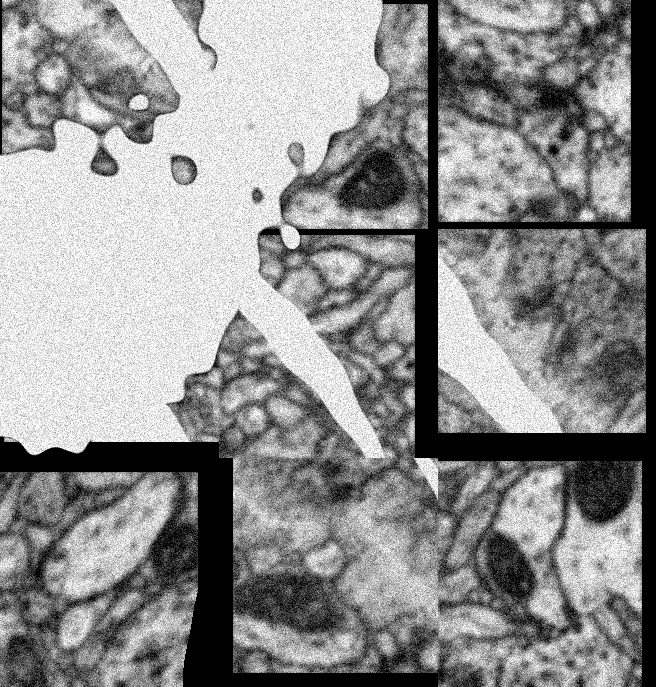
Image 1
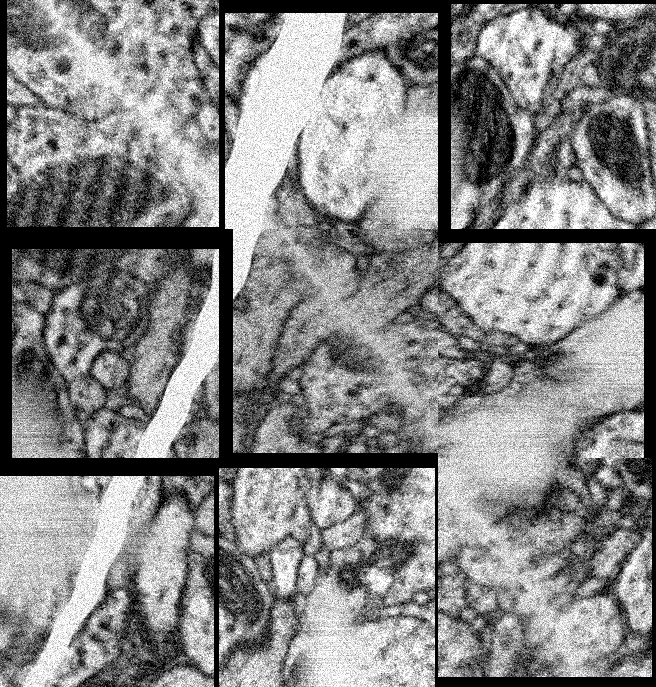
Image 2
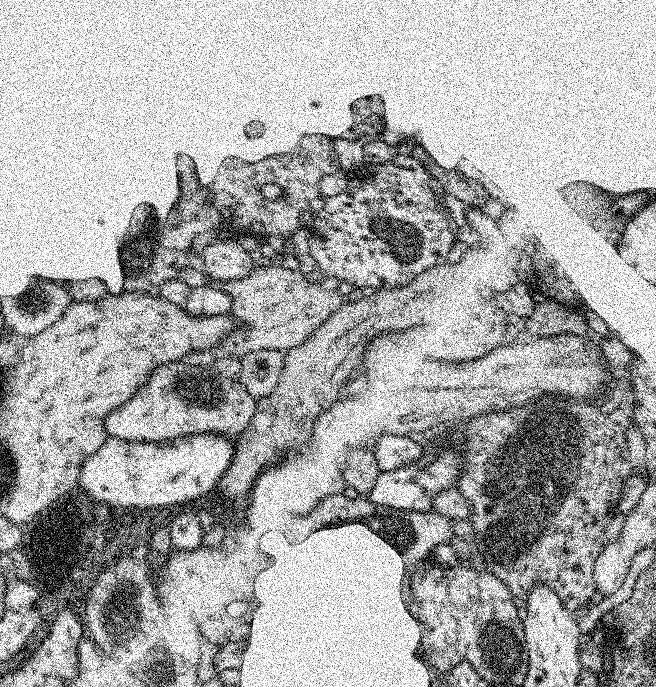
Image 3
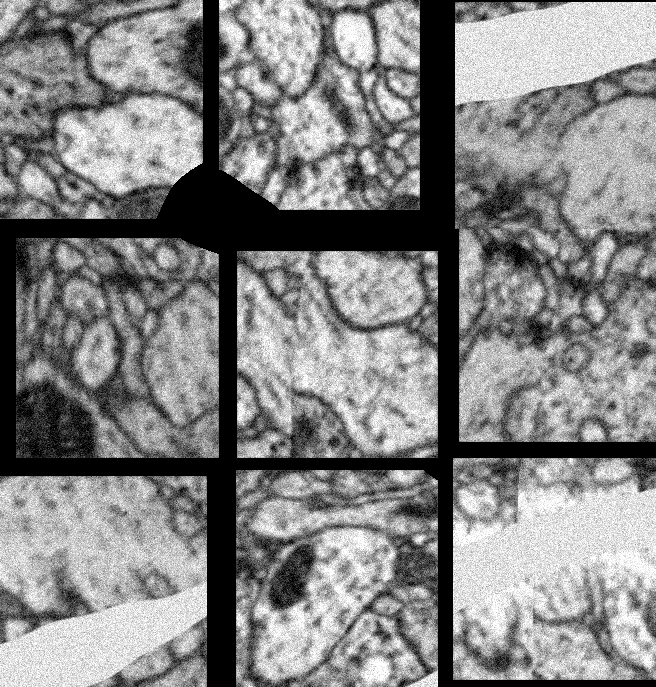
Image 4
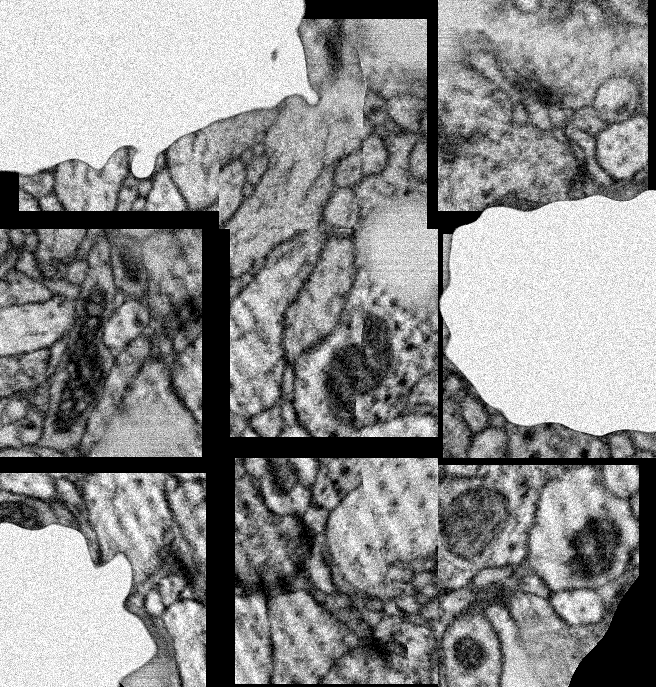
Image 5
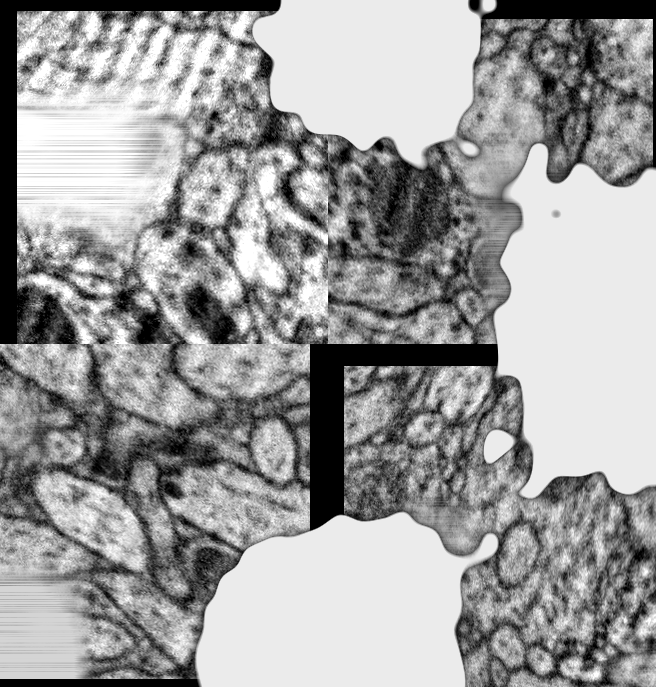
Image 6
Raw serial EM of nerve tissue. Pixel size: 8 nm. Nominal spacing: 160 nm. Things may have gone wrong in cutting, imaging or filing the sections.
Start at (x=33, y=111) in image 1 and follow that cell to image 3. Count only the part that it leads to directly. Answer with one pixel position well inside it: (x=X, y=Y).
(x=363, y=468)

